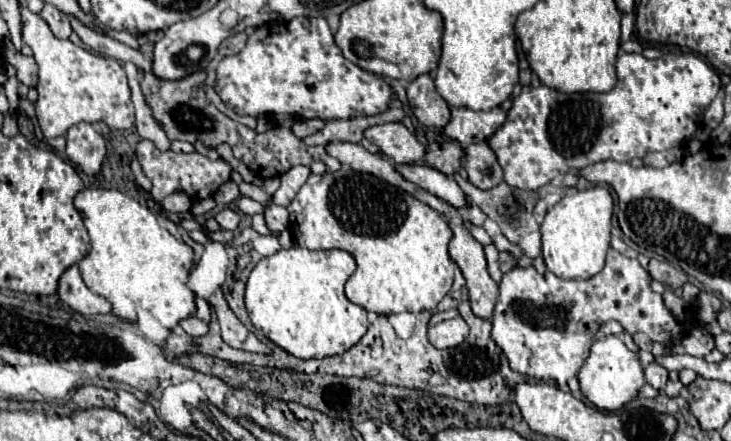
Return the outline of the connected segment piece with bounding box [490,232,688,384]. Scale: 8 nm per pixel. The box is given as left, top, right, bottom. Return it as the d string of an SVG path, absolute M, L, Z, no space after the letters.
M612 232L604 270L588 280L562 280L548 270L538 274L534 266L504 274L490 336L514 372L542 382L566 384L578 374L594 334L608 320L618 320L630 334L644 332L652 342L666 346L684 338L688 326L670 314L660 294L652 292L650 276L637 260L639 248L628 244L622 232Z

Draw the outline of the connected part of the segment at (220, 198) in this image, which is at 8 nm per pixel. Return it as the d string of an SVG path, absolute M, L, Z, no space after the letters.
M228 180L228 182L224 182L218 190L216 190L216 194L214 194L214 200L216 200L216 204L230 204L230 202L234 202L240 195L240 191L238 185L232 180Z

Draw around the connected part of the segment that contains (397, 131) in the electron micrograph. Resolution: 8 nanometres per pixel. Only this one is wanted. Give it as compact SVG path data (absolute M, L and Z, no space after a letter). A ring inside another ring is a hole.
M402 122L372 126L364 132L364 136L376 144L386 156L390 156L396 164L404 162L422 162L426 154L426 146L422 146Z

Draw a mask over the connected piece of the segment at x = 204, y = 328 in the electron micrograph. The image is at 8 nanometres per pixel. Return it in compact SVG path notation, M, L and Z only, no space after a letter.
M190 316L190 318L182 320L180 326L182 326L190 336L204 336L204 334L208 332L208 324L204 324L202 320L198 320L196 316Z

